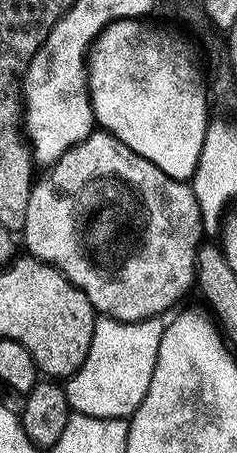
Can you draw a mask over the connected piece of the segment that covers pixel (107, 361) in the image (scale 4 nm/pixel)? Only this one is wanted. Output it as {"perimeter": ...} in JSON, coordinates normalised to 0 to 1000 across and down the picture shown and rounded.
{"perimeter":[[[422,704],[354,810],[338,810],[338,819],[270,850],[300,905],[338,921],[460,929],[561,923],[624,872],[624,854],[641,854],[641,828],[658,828],[696,728],[700,717],[667,704],[574,713]]]}

